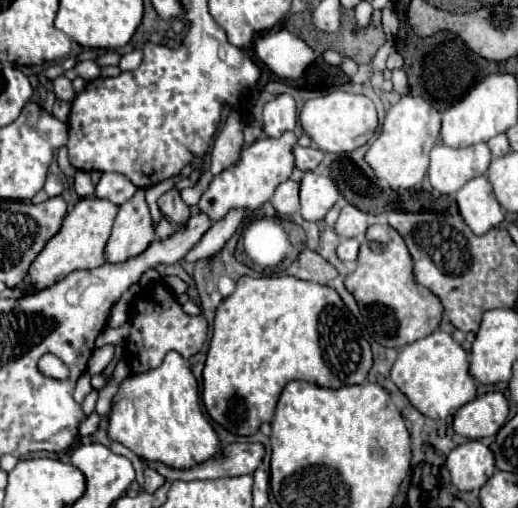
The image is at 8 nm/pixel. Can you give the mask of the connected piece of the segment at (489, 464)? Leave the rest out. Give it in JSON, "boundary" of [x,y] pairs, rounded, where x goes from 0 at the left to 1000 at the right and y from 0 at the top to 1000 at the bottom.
{"boundary":[[[927,866],[880,878],[861,902],[861,921],[873,937],[873,953],[892,969],[931,961],[958,925],[950,886]]]}

